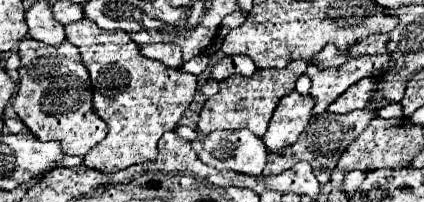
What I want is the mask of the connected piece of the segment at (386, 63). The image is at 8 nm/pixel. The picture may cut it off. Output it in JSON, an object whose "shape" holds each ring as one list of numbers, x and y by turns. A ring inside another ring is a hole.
{"shape":[[354,55,342,67,334,69,318,69,316,65,308,65,306,75,312,79,310,95,316,99,312,109,314,115,322,113,330,103,336,101,350,85,358,83,364,77,378,77,392,67,392,55]]}

